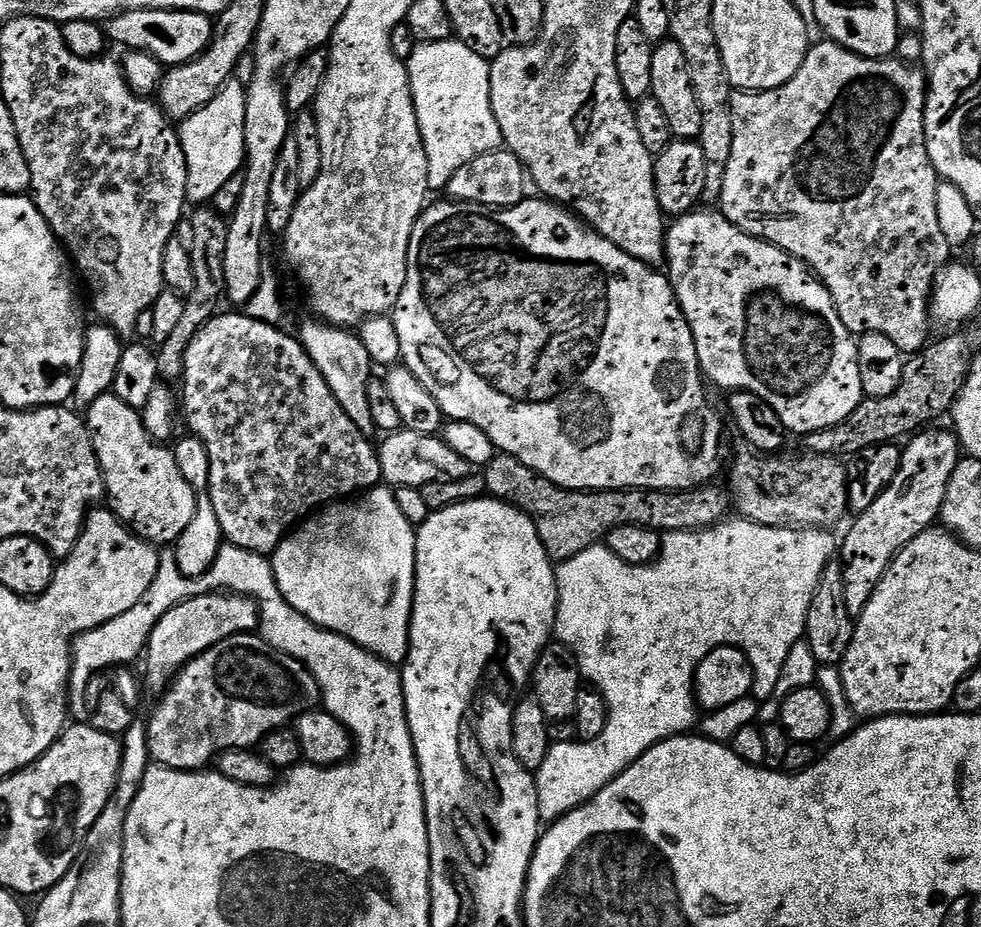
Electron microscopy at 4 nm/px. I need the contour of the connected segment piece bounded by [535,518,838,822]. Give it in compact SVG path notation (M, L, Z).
M725 518L712 528L700 528L697 532L665 532L660 542L660 555L651 564L627 564L622 562L607 546L588 548L582 554L563 561L556 568L556 589L558 602L556 603L556 626L554 636L565 648L574 654L576 665L580 668L581 677L598 692L610 694L610 715L606 722L606 730L598 734L598 738L572 744L553 743L546 754L546 762L542 762L539 772L535 773L536 789L538 790L538 806L540 819L551 822L560 819L568 812L573 812L581 804L593 800L614 777L621 776L637 758L648 752L654 745L670 740L674 736L683 736L688 728L697 723L697 705L694 703L694 681L696 668L716 648L739 648L748 655L752 663L752 678L754 681L755 699L763 702L774 697L779 674L782 672L783 662L790 653L790 648L802 640L806 618L812 601L812 591L818 586L820 576L825 566L833 560L838 552L838 540L828 530L819 528L771 528L755 524L743 518Z

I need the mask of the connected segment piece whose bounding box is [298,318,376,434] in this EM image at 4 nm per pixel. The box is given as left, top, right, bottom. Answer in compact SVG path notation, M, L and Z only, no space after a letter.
M315 318L309 319L309 324L304 324L298 331L298 339L304 353L312 359L316 369L322 374L322 378L326 378L326 386L330 386L330 394L334 394L334 398L338 398L338 406L342 406L342 410L346 410L346 418L350 418L350 422L354 422L354 426L358 426L358 430L365 434L376 432L374 426L374 418L370 414L370 398L366 398L366 390L368 384L374 379L374 365L370 354L366 354L366 346L362 346L359 335L355 331L346 328L335 328L333 324L323 323Z

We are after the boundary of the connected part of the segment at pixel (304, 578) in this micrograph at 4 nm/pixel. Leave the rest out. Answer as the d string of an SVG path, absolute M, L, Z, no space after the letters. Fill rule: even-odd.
M377 486L351 502L333 502L307 517L299 527L284 537L284 541L272 553L270 571L286 602L294 606L294 610L301 612L307 620L313 620L319 628L327 628L329 632L337 632L339 636L353 640L359 648L372 653L373 656L379 656L386 664L403 665L408 656L408 628L412 624L412 599L416 593L416 528L406 522L402 510L398 510L396 494L391 487Z

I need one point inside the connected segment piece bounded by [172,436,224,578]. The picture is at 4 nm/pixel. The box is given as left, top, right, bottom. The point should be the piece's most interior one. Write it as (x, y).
(196, 549)

